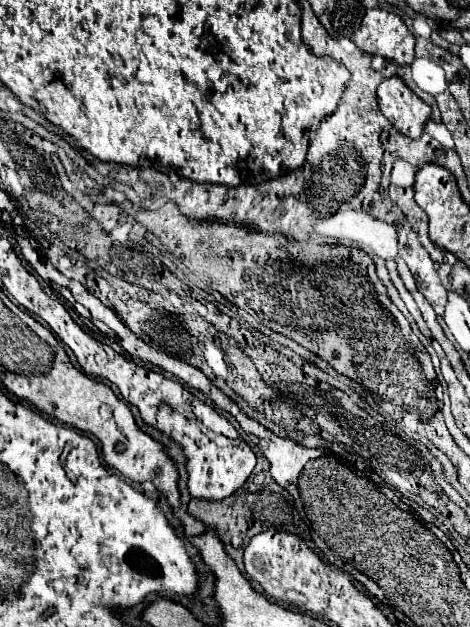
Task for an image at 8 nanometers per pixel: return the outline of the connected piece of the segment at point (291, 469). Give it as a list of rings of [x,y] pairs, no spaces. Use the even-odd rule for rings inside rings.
[[[271,438],[269,444],[271,450],[263,454],[271,464],[271,476],[279,486],[295,496],[297,486],[301,486],[299,474],[305,472],[305,464],[309,464],[309,460],[317,460],[317,456],[321,456],[321,448],[305,448],[289,438]]]

